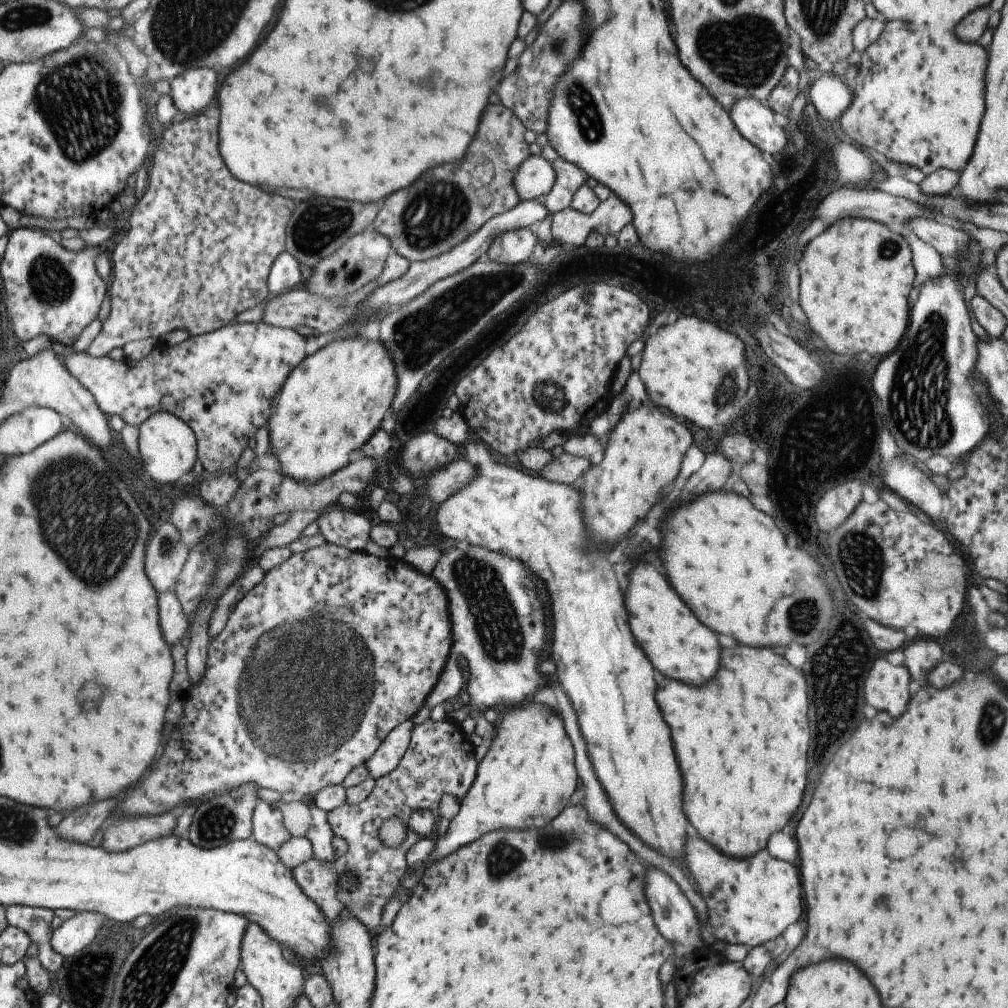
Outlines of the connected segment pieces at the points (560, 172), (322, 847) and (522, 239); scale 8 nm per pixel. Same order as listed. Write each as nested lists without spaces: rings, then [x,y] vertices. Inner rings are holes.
[[[554,156],[548,160],[555,171],[555,180],[551,190],[548,190],[538,201],[548,210],[549,214],[570,207],[573,191],[585,183],[587,176],[573,163],[564,158]]]
[[[313,802],[309,804],[310,823],[304,837],[309,839],[312,846],[312,856],[320,861],[330,863],[336,857],[331,850],[331,830],[326,821],[326,812],[316,807]]]
[[[527,227],[505,231],[492,238],[486,256],[492,261],[506,265],[525,262],[531,257],[531,250],[537,244],[537,239]]]

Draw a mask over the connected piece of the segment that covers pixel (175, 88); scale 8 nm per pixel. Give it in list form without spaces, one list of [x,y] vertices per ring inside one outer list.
[[[190,68],[172,78],[168,84],[168,95],[181,116],[203,110],[213,100],[217,76],[213,70]]]

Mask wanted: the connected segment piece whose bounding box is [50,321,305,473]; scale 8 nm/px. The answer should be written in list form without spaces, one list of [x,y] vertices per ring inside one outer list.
[[[261,321],[235,323],[210,333],[191,335],[173,346],[158,341],[140,361],[132,358],[114,361],[107,355],[92,357],[86,351],[76,352],[57,341],[50,344],[51,350],[63,359],[64,367],[91,393],[107,418],[117,414],[131,426],[139,426],[153,413],[168,412],[181,419],[193,431],[197,460],[204,470],[212,473],[231,471],[239,454],[245,447],[251,446],[255,430],[265,426],[279,389],[305,356],[304,338],[292,329],[270,327]]]

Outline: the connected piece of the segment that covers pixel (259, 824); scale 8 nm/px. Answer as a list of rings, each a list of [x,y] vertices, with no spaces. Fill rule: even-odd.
[[[257,802],[251,814],[251,838],[276,851],[290,834],[282,823],[282,812],[276,804]]]

